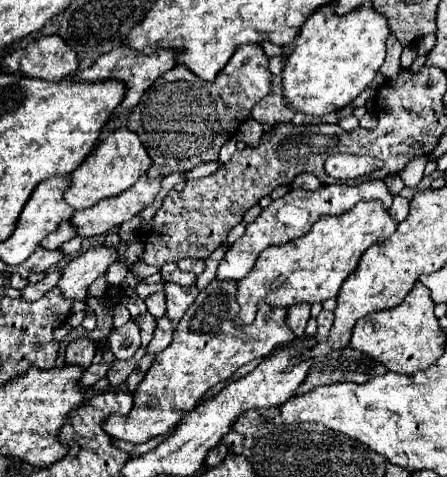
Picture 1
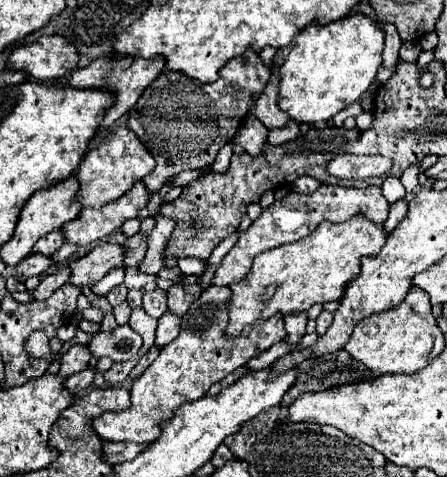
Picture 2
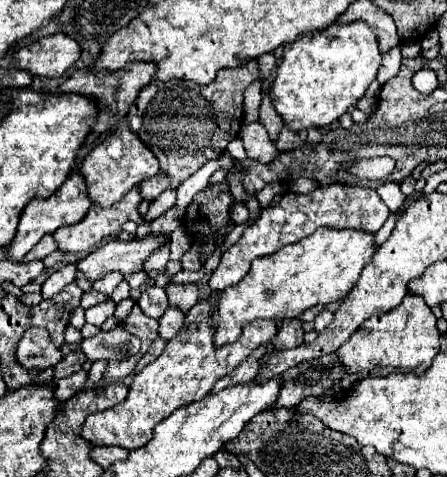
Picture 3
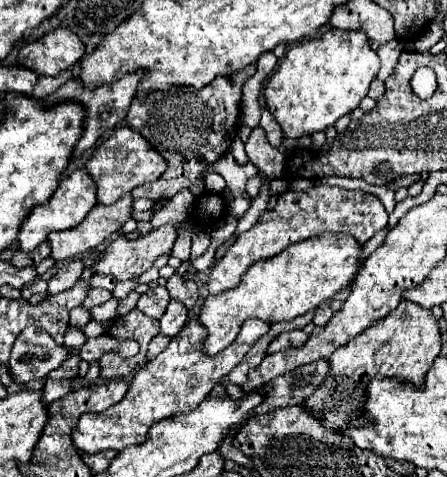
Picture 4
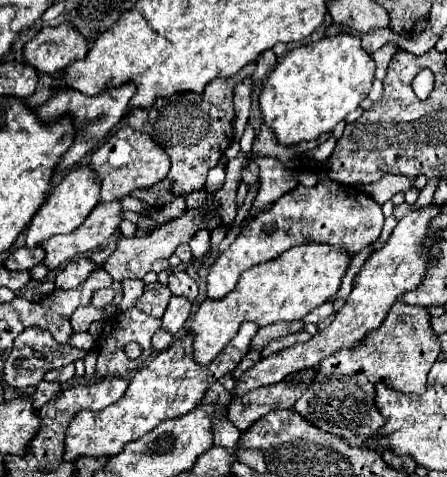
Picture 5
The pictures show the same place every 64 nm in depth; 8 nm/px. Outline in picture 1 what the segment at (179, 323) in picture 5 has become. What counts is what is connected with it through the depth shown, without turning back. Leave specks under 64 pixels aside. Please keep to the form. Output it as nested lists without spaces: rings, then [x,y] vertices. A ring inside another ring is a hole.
[[[162,316],[158,320],[156,330],[154,330],[154,338],[152,338],[150,346],[148,346],[148,352],[154,352],[154,354],[162,352],[172,342],[174,330],[176,330],[176,324],[172,324],[172,320],[168,320],[168,316]]]

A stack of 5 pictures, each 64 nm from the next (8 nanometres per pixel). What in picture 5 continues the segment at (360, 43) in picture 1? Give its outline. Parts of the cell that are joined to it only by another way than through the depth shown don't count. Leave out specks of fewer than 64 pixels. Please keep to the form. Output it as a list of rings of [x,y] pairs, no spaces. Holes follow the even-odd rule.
[[[338,34],[332,38],[322,38],[310,46],[294,48],[278,62],[272,74],[264,80],[262,92],[258,96],[262,122],[270,126],[270,130],[276,134],[278,144],[282,146],[296,146],[300,142],[316,140],[318,136],[332,132],[338,122],[342,122],[352,110],[360,106],[360,102],[370,92],[372,80],[374,80],[374,60],[370,58],[370,54],[362,50],[360,40],[356,36]]]

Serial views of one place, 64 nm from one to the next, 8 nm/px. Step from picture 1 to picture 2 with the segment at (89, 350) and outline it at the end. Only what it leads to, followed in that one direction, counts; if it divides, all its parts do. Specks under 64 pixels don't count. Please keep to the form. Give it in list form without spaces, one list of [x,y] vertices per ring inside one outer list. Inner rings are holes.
[[[74,344],[60,360],[60,376],[70,376],[76,374],[84,368],[88,368],[88,360],[92,358],[92,354],[88,352],[86,344]]]

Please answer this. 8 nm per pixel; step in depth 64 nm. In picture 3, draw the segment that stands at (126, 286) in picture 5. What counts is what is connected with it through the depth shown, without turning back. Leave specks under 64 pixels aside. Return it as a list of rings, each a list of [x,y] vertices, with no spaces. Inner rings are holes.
[[[126,298],[126,300],[122,300],[118,306],[116,306],[116,312],[114,312],[114,318],[118,320],[118,322],[124,322],[126,320],[126,316],[130,314],[130,310],[132,310],[132,306],[136,304],[136,300],[134,298]]]

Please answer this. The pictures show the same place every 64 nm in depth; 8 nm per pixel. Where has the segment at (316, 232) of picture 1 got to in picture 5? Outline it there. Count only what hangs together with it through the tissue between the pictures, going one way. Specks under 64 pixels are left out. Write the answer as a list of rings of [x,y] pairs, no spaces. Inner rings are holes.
[[[304,244],[290,248],[280,258],[252,266],[244,272],[236,288],[222,300],[206,298],[188,332],[194,334],[194,360],[200,366],[208,366],[216,354],[236,336],[242,322],[254,322],[260,328],[274,322],[292,322],[300,320],[320,304],[336,296],[340,280],[350,266],[350,258],[336,246],[328,244]]]

